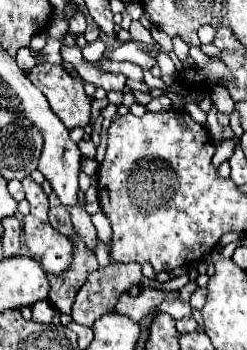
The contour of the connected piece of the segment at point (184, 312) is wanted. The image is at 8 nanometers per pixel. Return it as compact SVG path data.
M179 299L171 303L168 301L164 301L159 306L159 310L160 312L171 315L171 317L173 317L175 320L178 320L184 317L189 317L189 315L191 315L192 308L189 302L185 302Z

